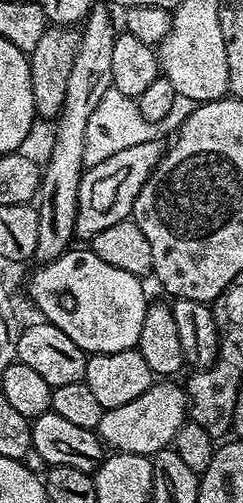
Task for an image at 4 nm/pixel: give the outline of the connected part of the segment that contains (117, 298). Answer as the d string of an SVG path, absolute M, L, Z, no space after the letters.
M75 247L63 253L55 261L42 264L39 267L39 270L32 275L29 281L29 295L36 307L42 312L40 313L42 318L50 322L51 325L59 327L61 331L63 331L65 335L68 335L69 339L72 339L73 343L77 344L77 347L81 347L85 353L89 355L94 355L96 353L111 354L116 353L117 351L134 349L139 344L141 328L145 319L145 311L147 310L149 304L149 299L146 299L145 297L143 284L144 282L140 278L135 277L120 268L112 267L109 263L105 263L105 261L98 258L96 253L89 247L83 247L83 249Z

